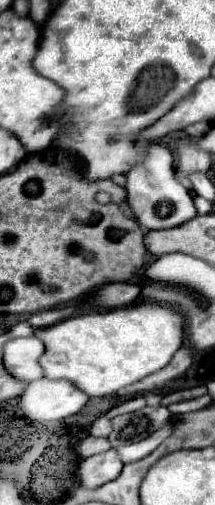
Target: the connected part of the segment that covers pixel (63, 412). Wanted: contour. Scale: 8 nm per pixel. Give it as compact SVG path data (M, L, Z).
M39 378L19 396L21 414L31 422L55 422L77 414L87 398L71 382Z

